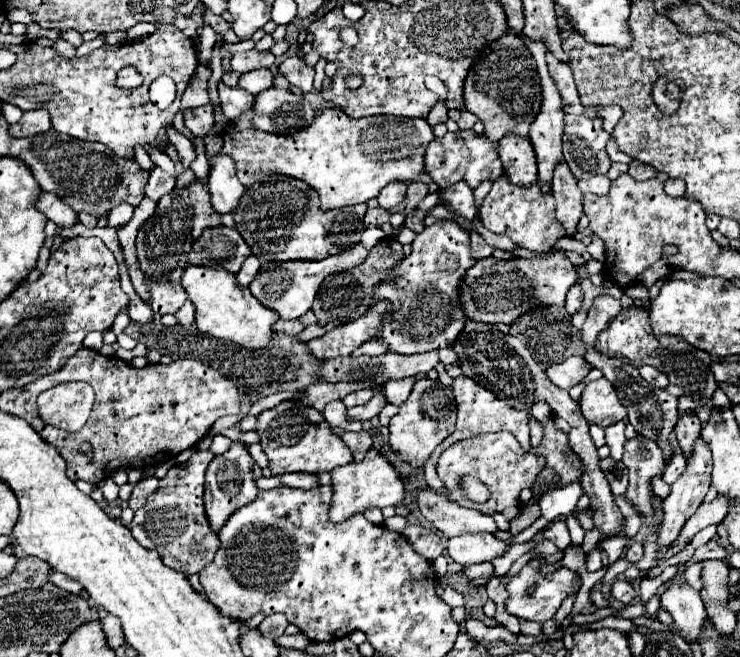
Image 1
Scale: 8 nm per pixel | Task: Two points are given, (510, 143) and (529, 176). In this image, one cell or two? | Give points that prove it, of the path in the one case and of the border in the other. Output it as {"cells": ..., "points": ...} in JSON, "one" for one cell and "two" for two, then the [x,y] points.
{"cells":"one","points":[[522,160],[523,177]]}

